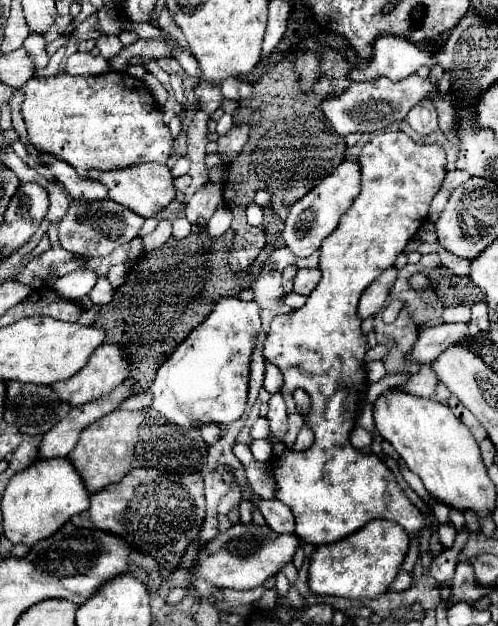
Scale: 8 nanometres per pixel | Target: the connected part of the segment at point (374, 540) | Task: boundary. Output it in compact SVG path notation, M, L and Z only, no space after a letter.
M373 520L341 542L315 548L309 560L309 588L321 596L349 600L379 598L399 574L399 566L407 554L407 548L409 538L399 524L389 520Z

